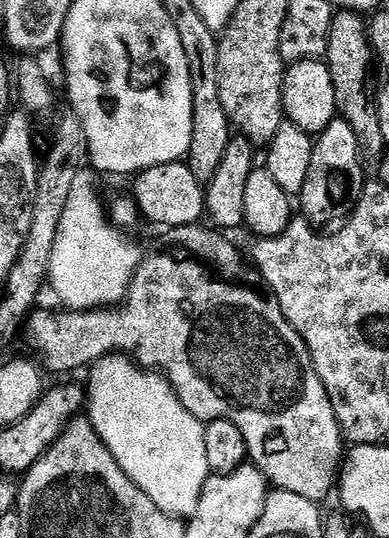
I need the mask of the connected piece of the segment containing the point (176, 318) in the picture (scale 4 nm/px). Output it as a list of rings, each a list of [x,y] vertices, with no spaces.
[[[197,224],[165,229],[160,234],[162,235],[160,242],[168,247],[165,250],[158,251],[157,254],[150,255],[149,258],[147,255],[141,261],[135,276],[132,277],[132,283],[128,285],[127,295],[119,308],[68,310],[63,312],[64,314],[47,314],[46,311],[40,310],[41,308],[33,309],[32,313],[28,315],[26,331],[28,330],[28,336],[36,348],[37,356],[35,355],[35,357],[47,373],[49,370],[52,374],[72,374],[75,370],[82,369],[81,371],[83,371],[85,368],[91,367],[92,363],[99,358],[104,358],[107,354],[113,352],[127,354],[129,358],[135,361],[137,366],[151,368],[153,371],[163,374],[168,379],[169,384],[172,385],[176,395],[180,397],[181,402],[187,405],[188,411],[195,418],[199,418],[201,422],[207,424],[218,420],[226,420],[230,424],[234,424],[234,428],[238,428],[238,432],[242,432],[242,436],[246,440],[251,465],[255,466],[275,489],[294,492],[294,496],[306,496],[306,500],[317,504],[323,503],[323,498],[331,490],[333,493],[334,487],[337,485],[338,475],[342,469],[342,459],[346,454],[346,439],[340,433],[338,416],[334,416],[330,396],[314,368],[312,357],[302,340],[302,336],[286,320],[286,316],[282,312],[278,300],[272,295],[272,291],[258,281],[255,273],[252,273],[253,275],[236,274],[232,278],[232,262],[239,260],[239,248],[228,239],[231,237],[225,236],[219,229],[205,226],[204,224]]]

